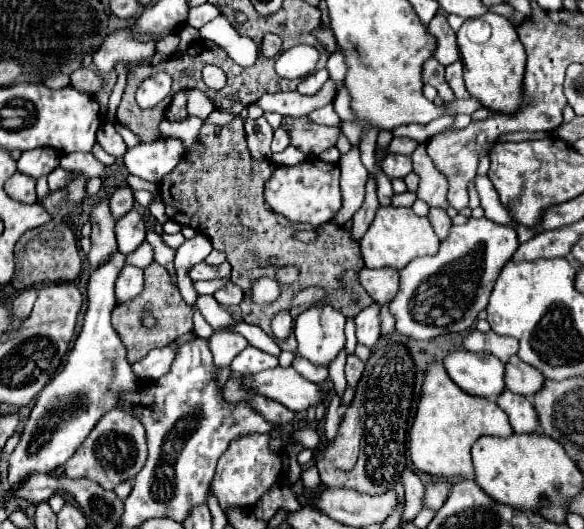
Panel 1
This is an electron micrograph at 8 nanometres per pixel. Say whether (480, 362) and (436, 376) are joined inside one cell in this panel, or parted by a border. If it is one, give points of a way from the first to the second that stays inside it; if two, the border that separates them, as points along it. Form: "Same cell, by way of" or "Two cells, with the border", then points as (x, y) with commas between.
Two cells, with the border (443, 363), (445, 371), (447, 371), (449, 377), (463, 391), (465, 391), (466, 394), (473, 395), (473, 397), (485, 398), (496, 401)

